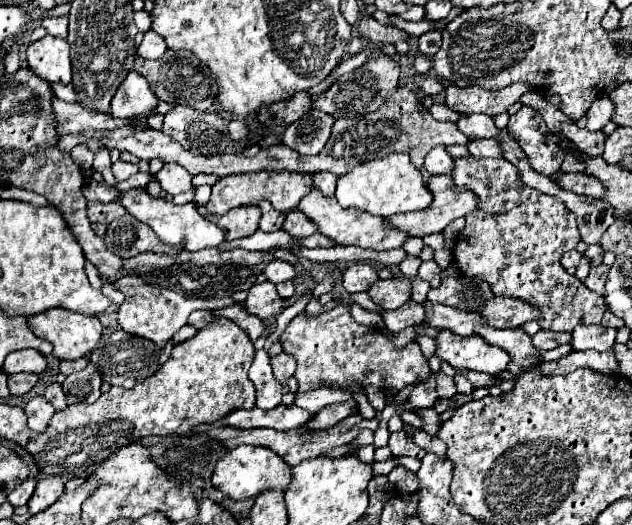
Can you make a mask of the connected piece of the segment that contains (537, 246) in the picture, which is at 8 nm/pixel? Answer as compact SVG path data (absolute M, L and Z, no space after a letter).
M455 158L451 178L457 190L465 186L477 196L477 208L465 216L467 224L455 238L453 256L461 274L485 280L491 286L493 296L511 296L537 306L541 312L537 320L541 330L573 332L579 324L601 324L601 318L607 312L603 296L585 288L579 278L567 274L567 270L561 266L561 256L573 250L581 240L575 216L561 200L533 188L525 188L521 180L517 180L517 170L505 158Z

